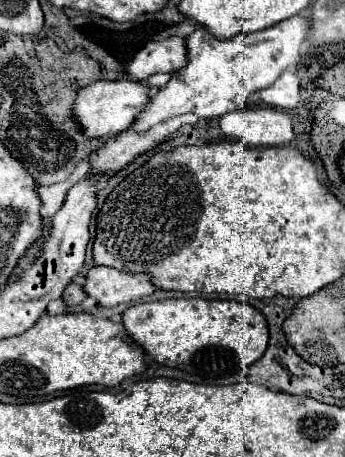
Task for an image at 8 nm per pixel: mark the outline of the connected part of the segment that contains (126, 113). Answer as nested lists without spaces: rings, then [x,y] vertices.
[[[127,78],[113,80],[113,82],[99,80],[99,82],[93,82],[79,90],[73,114],[87,136],[99,138],[99,136],[121,132],[121,130],[129,130],[129,126],[133,126],[137,116],[145,110],[147,102],[151,102],[151,86],[147,86],[143,82],[135,82],[135,80],[127,80]]]

